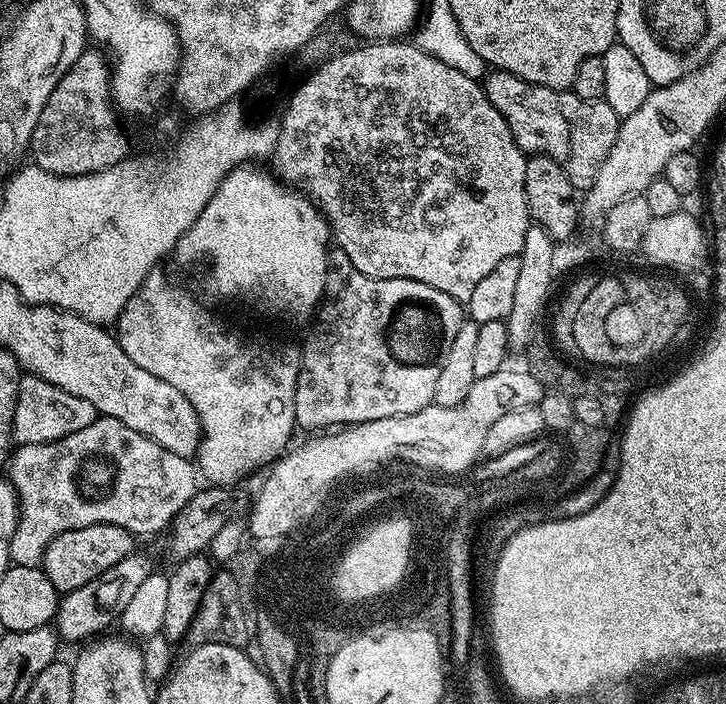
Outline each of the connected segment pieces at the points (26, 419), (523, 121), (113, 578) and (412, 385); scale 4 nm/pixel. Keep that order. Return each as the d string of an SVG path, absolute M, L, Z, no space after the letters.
M21 375L18 386L18 398L14 406L14 422L10 425L10 436L17 445L53 444L64 439L75 431L83 430L93 424L97 411L86 398L78 398L74 394L66 394L58 386L46 382L40 376Z
M499 70L489 71L482 87L494 110L506 118L514 142L518 142L524 153L554 158L554 162L558 162L572 179L573 188L587 190L591 187L599 167L610 154L622 121L605 99L578 98L578 94L571 90L559 92Z
M136 550L132 555L122 558L122 562L110 566L106 574L94 578L94 582L86 582L86 586L78 586L78 590L63 593L60 604L56 607L54 621L57 637L61 641L84 640L83 642L88 642L107 633L104 631L111 624L115 625L119 621L126 606L130 606L130 598L134 598L138 586L142 586L142 582L146 582L146 578L153 571L154 564L151 558L143 556L140 550Z
M341 248L328 253L324 299L315 309L316 321L302 343L300 373L294 394L296 422L301 429L332 430L337 426L370 423L372 419L412 415L432 403L434 385L450 345L466 319L461 301L410 278L370 278L346 258Z

